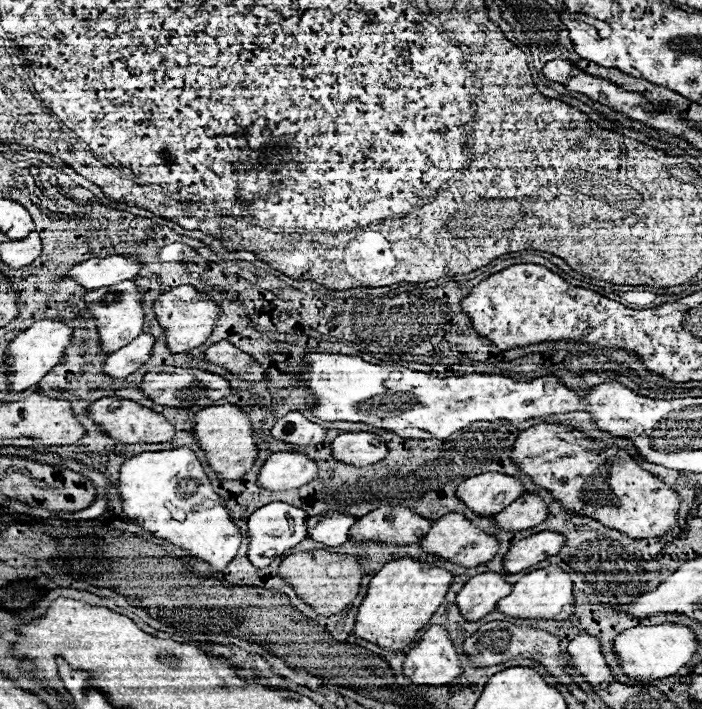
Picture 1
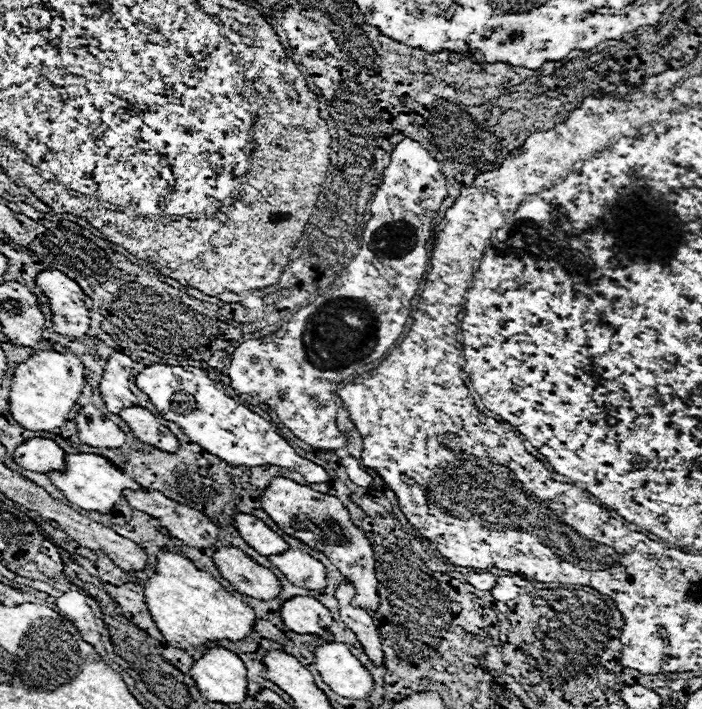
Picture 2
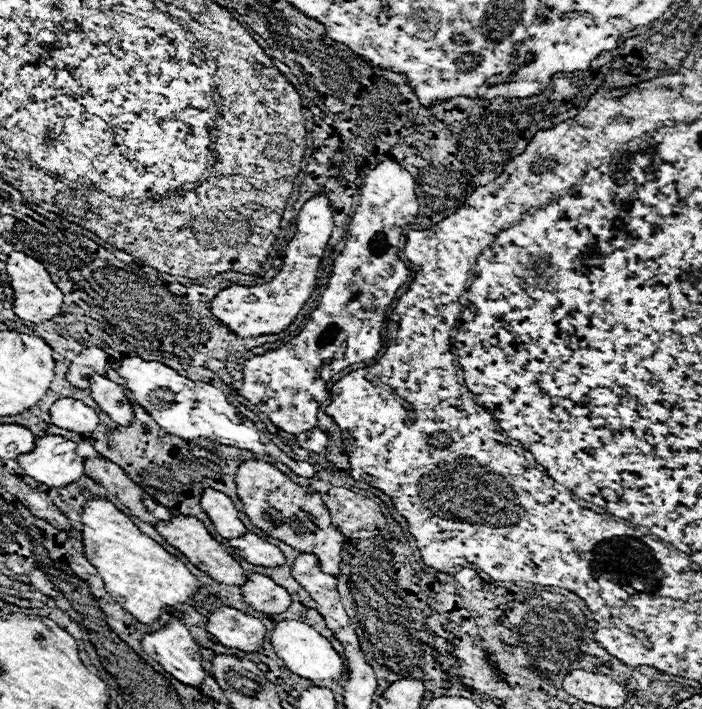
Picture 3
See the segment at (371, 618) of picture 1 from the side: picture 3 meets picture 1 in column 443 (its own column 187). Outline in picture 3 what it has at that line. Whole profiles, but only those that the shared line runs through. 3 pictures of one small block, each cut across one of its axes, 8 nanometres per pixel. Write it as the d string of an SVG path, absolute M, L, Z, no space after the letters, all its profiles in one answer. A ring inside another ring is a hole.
M90 500L82 514L82 534L86 558L98 570L106 590L130 612L140 624L154 624L164 608L186 604L198 590L200 582L188 568L156 540L142 534L132 520L108 500Z

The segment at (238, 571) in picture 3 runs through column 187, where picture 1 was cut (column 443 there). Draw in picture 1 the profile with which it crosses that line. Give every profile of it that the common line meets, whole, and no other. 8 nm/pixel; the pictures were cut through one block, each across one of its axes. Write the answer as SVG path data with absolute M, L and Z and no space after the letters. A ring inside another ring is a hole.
M452 512L452 514L446 514L434 522L428 536L422 538L422 548L426 554L442 556L450 562L464 566L464 568L474 568L474 566L480 566L480 564L492 560L496 556L500 544L498 544L498 538L494 534L484 532L482 528L474 526L468 518L464 518L462 514Z

